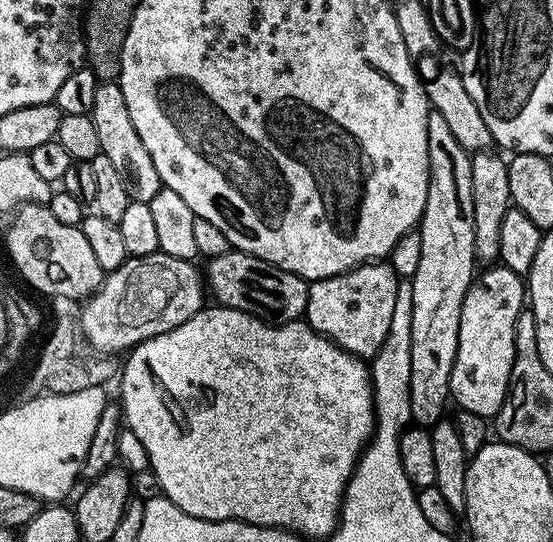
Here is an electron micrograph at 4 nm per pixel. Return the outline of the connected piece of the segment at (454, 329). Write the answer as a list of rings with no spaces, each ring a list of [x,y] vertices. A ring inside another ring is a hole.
[[[440,112],[428,113],[428,201],[424,201],[424,213],[416,228],[420,233],[420,266],[416,268],[412,285],[412,377],[408,377],[408,397],[410,398],[410,417],[417,426],[431,428],[447,414],[446,402],[451,402],[450,382],[452,365],[456,361],[456,349],[460,337],[460,309],[470,284],[476,278],[476,225],[472,221],[472,165],[471,152],[465,151],[452,137],[452,128]]]

